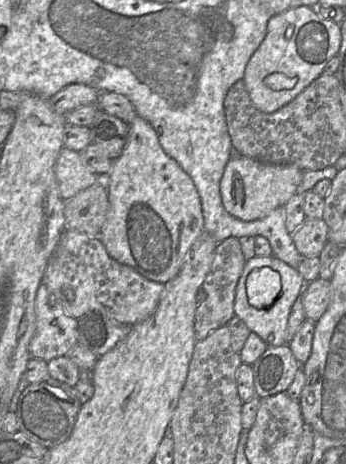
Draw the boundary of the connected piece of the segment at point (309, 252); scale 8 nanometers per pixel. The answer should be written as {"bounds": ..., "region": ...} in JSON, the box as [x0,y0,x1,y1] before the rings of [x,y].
{"bounds":[292,219,329,257],"region":[[[323,219],[309,220],[292,234],[293,242],[300,255],[319,257],[328,243],[329,228]]]}

